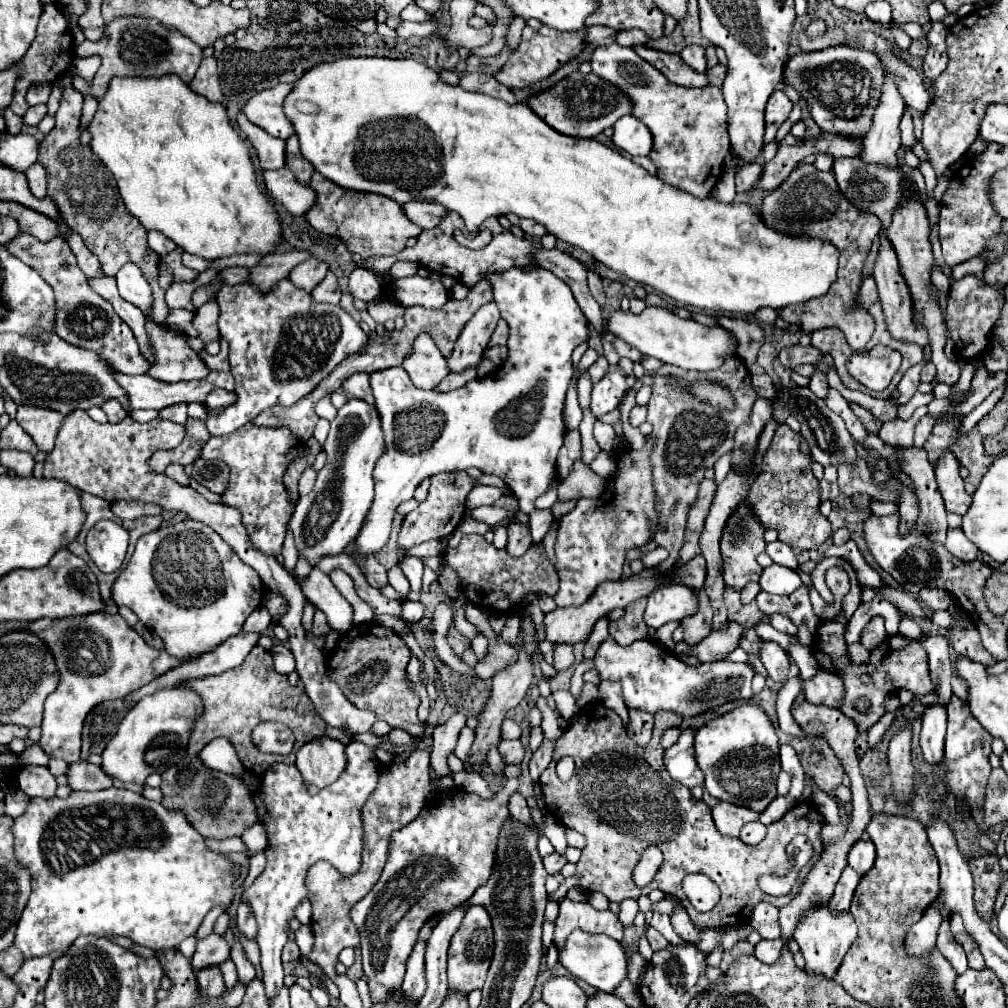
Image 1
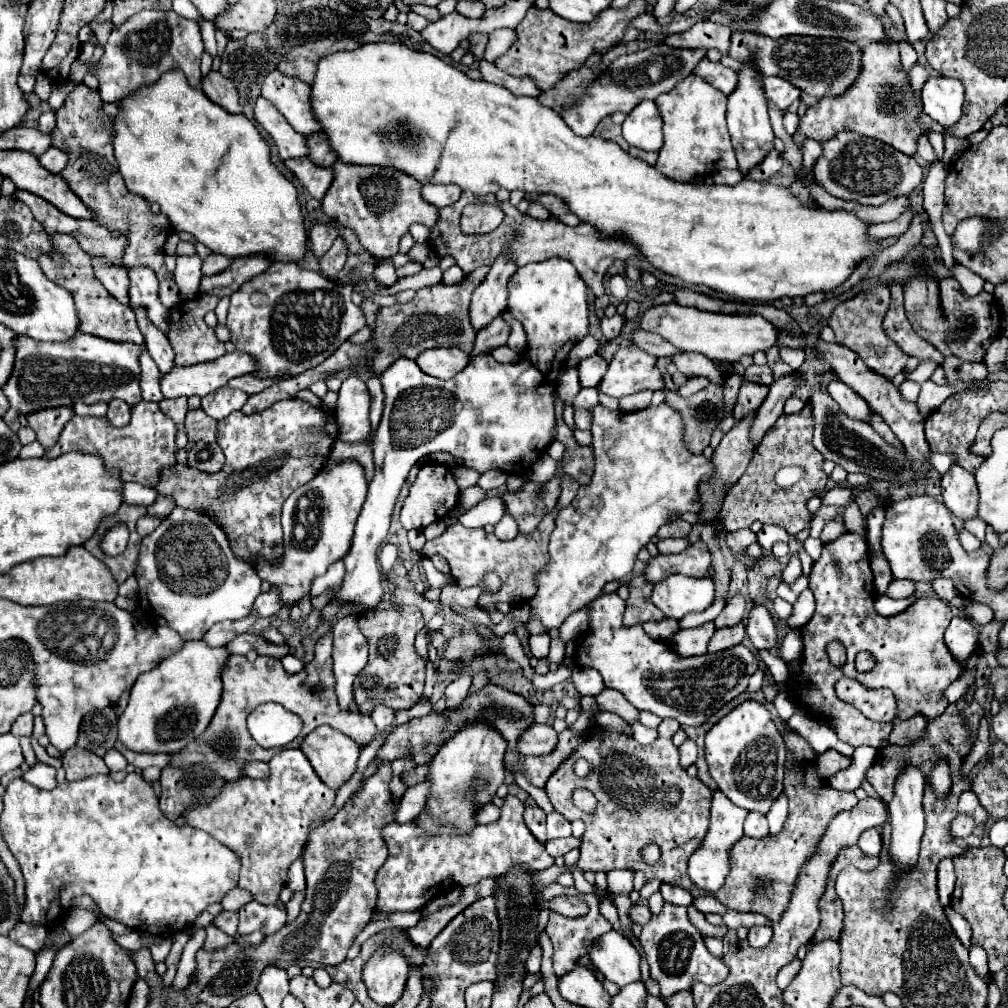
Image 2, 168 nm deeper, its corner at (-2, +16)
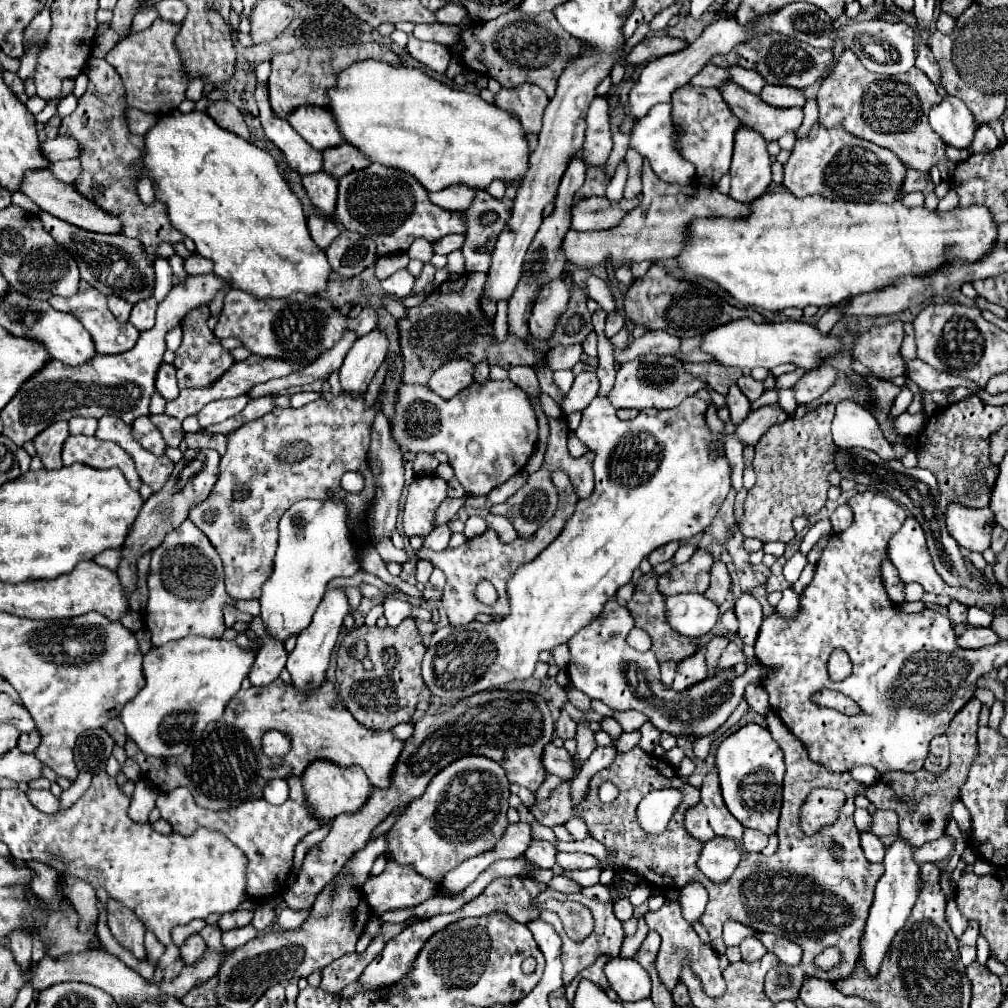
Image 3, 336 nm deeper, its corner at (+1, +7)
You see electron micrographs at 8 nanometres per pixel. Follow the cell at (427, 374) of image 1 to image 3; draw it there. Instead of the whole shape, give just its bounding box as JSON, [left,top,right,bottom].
[429,359,473,399]

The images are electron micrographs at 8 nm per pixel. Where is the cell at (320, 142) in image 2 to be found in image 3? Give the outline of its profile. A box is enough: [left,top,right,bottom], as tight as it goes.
[323,143,371,179]

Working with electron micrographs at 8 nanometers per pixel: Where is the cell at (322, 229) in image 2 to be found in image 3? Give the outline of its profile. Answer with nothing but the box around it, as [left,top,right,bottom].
[307,213,339,249]

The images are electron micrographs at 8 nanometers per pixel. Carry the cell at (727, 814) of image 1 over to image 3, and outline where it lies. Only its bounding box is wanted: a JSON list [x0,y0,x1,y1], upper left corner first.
[697,837,741,883]

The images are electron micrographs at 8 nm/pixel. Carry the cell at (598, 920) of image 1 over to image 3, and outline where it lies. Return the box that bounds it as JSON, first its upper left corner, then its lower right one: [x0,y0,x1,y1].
[537,887,625,987]

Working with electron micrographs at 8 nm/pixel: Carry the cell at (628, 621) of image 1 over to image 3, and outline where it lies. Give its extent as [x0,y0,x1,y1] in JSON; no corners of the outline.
[627,577,697,661]

